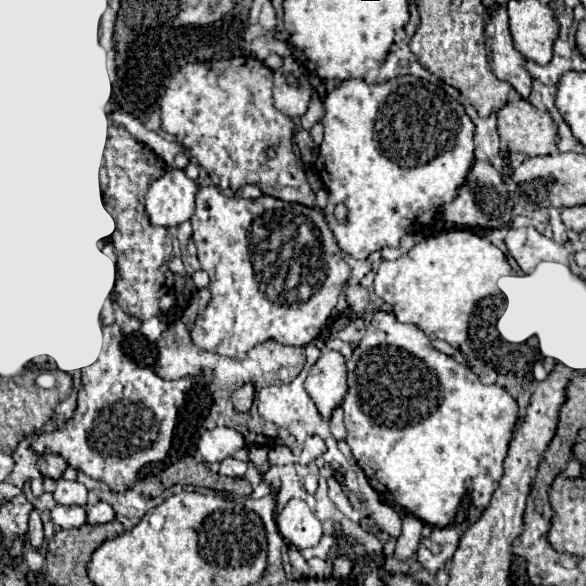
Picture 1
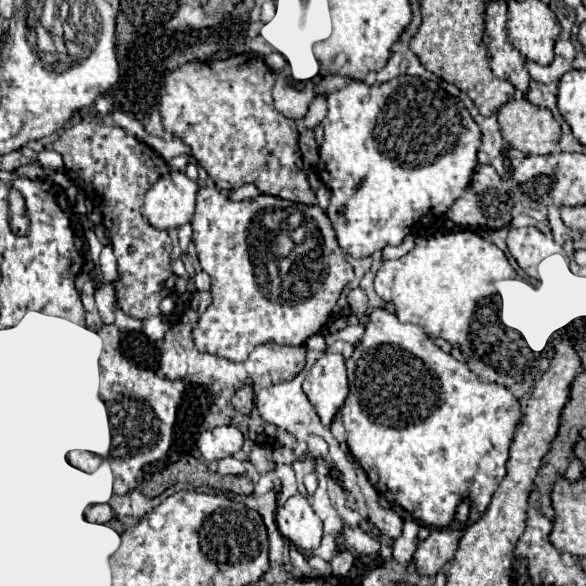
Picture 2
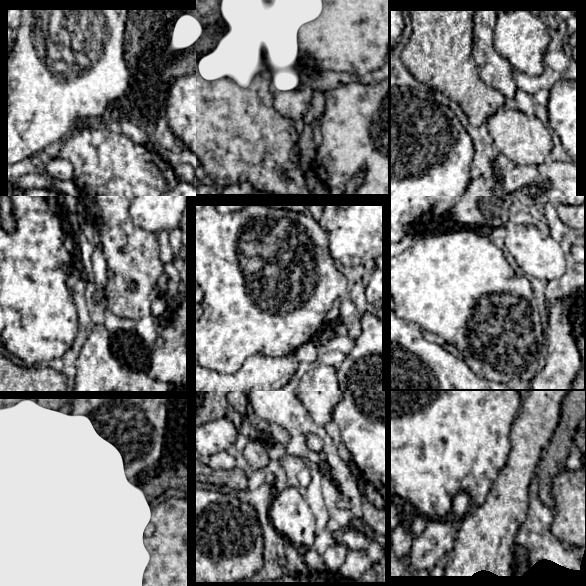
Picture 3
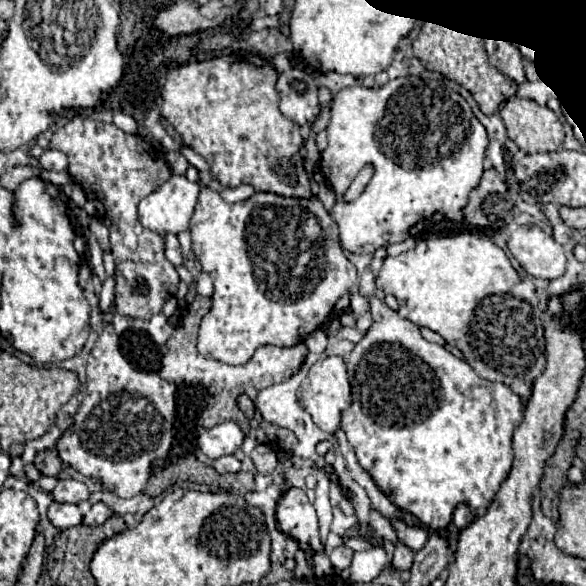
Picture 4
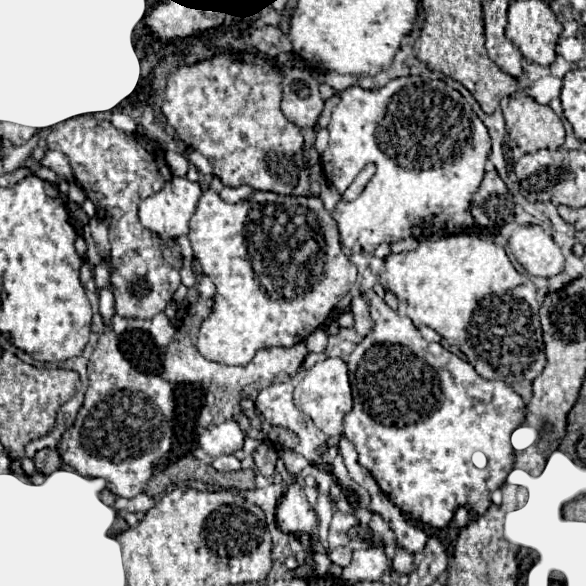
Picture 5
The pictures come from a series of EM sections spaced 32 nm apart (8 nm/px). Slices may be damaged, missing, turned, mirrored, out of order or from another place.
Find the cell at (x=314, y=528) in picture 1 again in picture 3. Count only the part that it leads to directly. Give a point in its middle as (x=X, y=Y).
(x=290, y=515)

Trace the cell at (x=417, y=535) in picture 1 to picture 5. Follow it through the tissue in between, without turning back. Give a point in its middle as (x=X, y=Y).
(x=403, y=563)

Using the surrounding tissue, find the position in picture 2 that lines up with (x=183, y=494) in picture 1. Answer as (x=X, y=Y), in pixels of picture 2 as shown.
(x=183, y=494)

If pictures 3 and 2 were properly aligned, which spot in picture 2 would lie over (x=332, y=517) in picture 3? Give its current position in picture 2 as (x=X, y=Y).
(x=339, y=521)

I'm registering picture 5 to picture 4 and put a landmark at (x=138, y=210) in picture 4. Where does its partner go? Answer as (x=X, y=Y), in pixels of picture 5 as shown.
(x=138, y=210)

